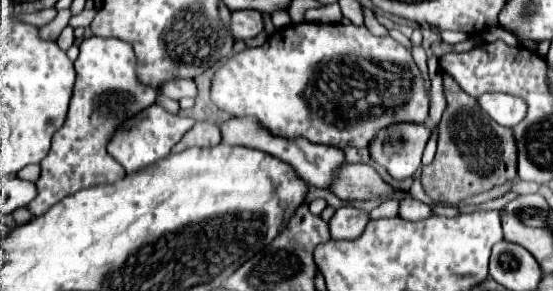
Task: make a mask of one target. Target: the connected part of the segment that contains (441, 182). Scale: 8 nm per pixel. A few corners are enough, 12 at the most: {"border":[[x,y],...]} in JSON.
{"border":[[443,75],[447,107],[421,173],[457,205],[517,179],[517,147]]}

